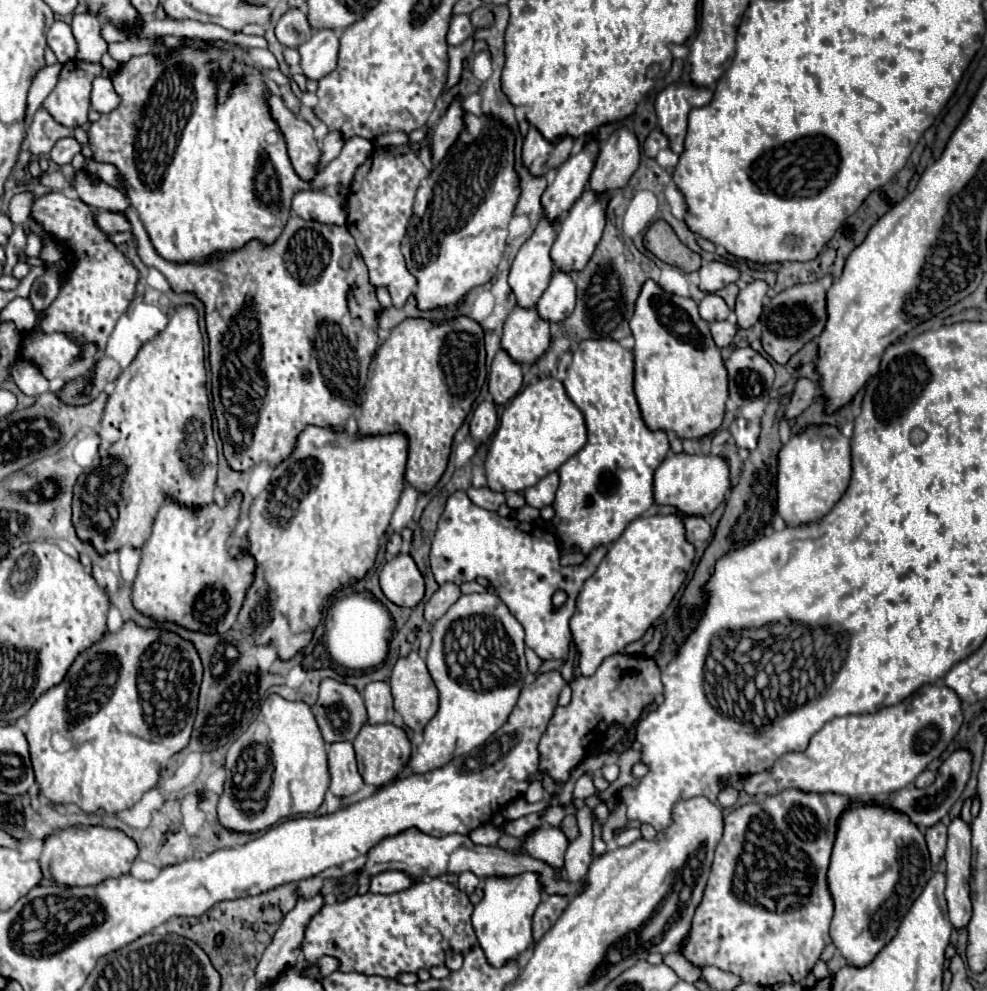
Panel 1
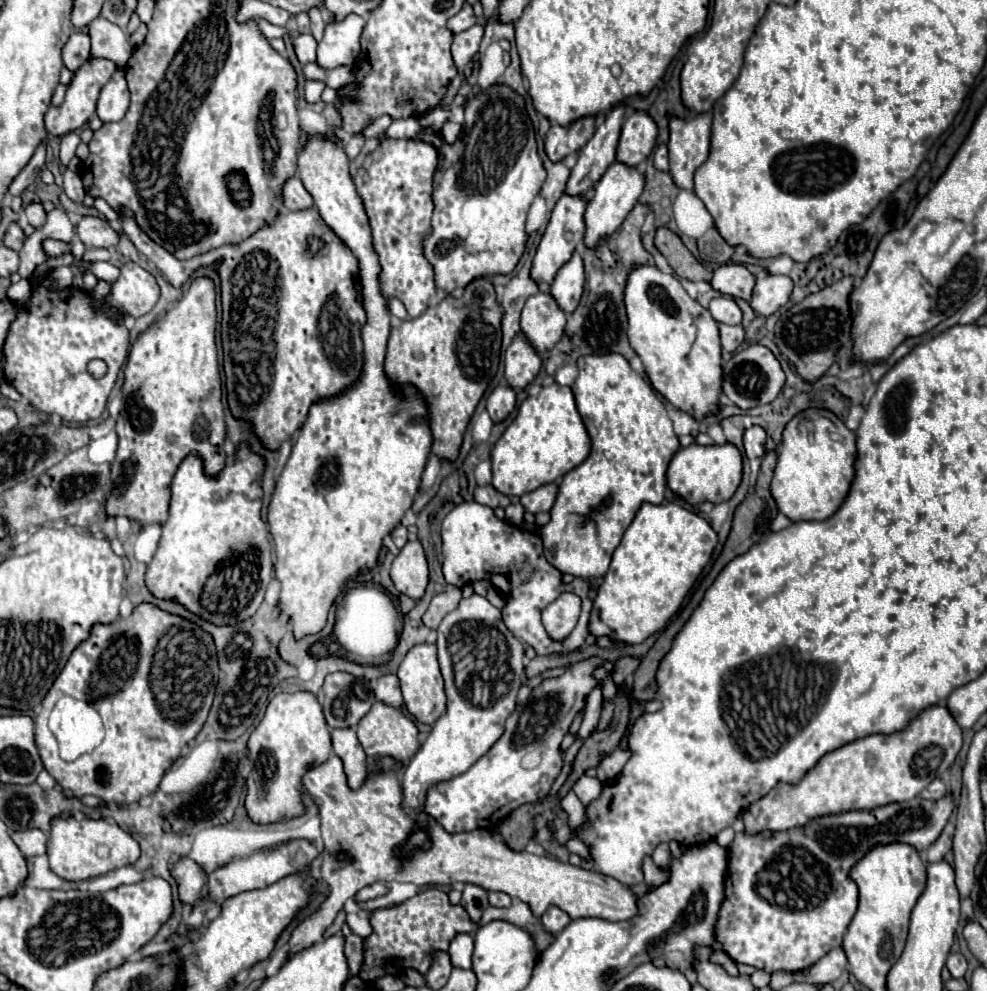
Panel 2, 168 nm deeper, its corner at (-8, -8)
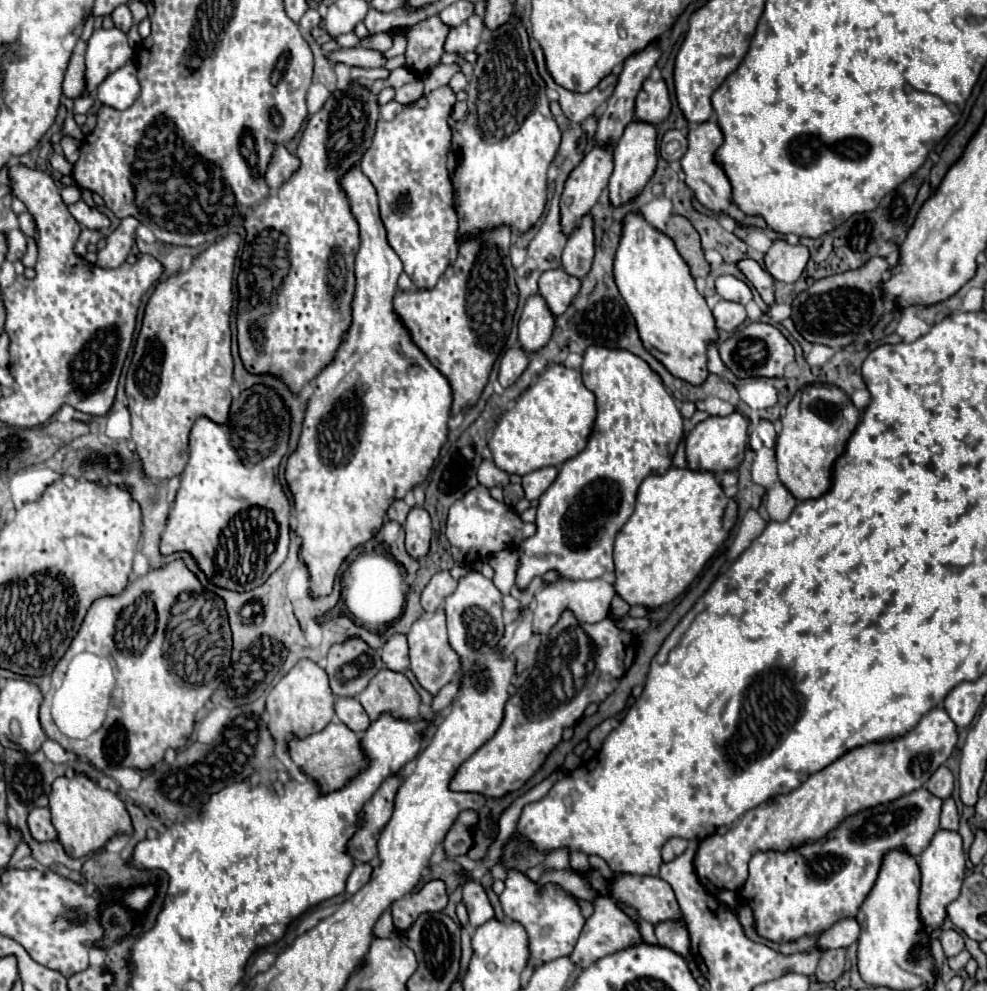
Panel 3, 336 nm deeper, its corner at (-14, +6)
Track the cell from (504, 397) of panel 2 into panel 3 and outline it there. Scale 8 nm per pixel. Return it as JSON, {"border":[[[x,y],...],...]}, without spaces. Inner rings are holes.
{"border":[[[512,347],[504,353],[500,365],[500,383],[502,387],[514,385],[514,381],[522,375],[528,365],[528,353],[522,347]]]}

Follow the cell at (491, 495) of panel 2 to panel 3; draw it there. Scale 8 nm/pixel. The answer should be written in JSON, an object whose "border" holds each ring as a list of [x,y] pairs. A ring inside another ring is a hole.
{"border":[[[482,461],[480,463],[480,467],[478,467],[478,481],[480,481],[480,485],[484,485],[484,487],[506,487],[510,481],[508,481],[508,475],[502,471],[502,469],[498,469],[496,465],[494,465],[494,461]]]}

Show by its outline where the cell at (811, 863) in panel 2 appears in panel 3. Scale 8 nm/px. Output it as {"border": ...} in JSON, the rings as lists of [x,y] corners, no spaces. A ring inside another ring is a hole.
{"border":[[[918,789],[844,819],[824,841],[786,853],[756,853],[750,859],[750,877],[738,891],[738,897],[752,907],[758,933],[770,941],[784,943],[810,933],[822,933],[840,919],[856,917],[888,851],[898,847],[918,857],[926,849],[940,829],[940,809],[942,799],[932,797],[928,789]]]}

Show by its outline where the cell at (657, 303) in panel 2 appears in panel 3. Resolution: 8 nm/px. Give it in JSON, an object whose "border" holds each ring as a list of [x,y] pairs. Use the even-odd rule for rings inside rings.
{"border":[[[640,211],[626,213],[622,219],[622,237],[620,237],[620,243],[618,243],[618,249],[614,255],[614,281],[618,285],[618,291],[622,293],[622,299],[626,301],[632,317],[636,319],[636,327],[638,327],[644,347],[660,363],[664,363],[672,375],[676,375],[692,385],[700,385],[708,377],[706,345],[714,343],[718,339],[716,321],[712,317],[712,311],[706,305],[706,299],[696,291],[690,269],[688,269],[686,261],[680,257],[680,253],[676,251],[670,237],[666,233],[654,229]]]}

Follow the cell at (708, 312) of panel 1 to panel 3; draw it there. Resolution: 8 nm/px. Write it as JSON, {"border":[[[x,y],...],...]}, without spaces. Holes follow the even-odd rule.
{"border":[[[722,275],[716,279],[716,291],[722,299],[726,301],[734,301],[740,305],[746,305],[752,299],[752,291],[748,287],[748,283],[744,283],[742,279],[734,277],[734,275]]]}

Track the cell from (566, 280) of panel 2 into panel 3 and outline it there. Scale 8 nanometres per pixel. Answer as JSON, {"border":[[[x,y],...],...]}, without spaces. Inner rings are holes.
{"border":[[[584,215],[576,229],[570,233],[568,243],[562,251],[562,267],[566,273],[582,279],[590,271],[594,257],[594,219]]]}

